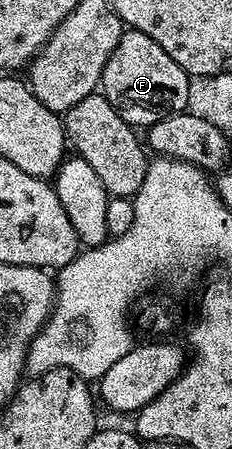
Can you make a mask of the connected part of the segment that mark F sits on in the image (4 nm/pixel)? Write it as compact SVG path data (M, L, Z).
M128 28L118 40L118 48L110 52L110 60L106 60L106 68L100 77L100 86L104 97L110 100L110 104L114 104L122 120L129 122L133 128L147 128L166 116L187 111L189 77L187 72L176 64L154 40L150 40L150 36L146 36L146 32Z

